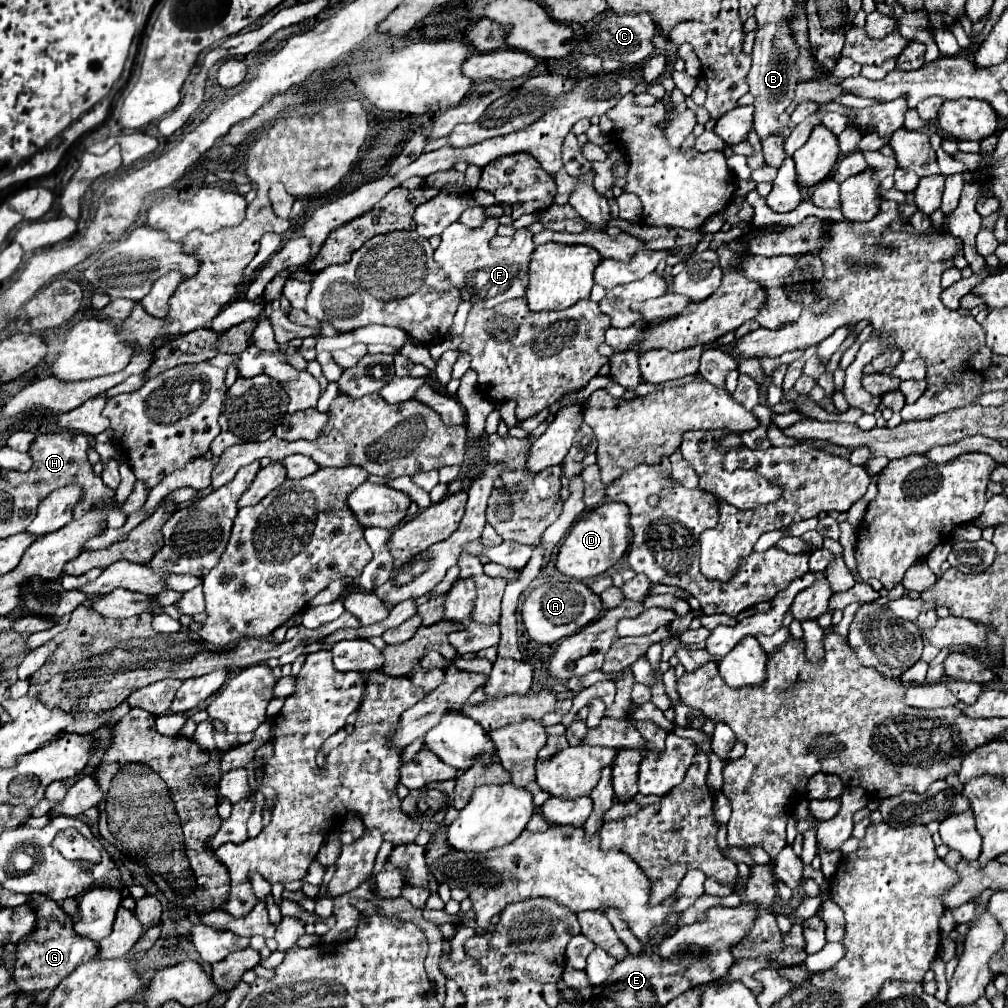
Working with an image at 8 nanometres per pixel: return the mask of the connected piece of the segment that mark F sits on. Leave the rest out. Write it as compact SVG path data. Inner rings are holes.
M460 222L450 224L442 232L442 242L434 252L436 262L442 264L444 272L452 280L454 286L462 292L462 298L472 304L484 304L486 308L498 306L512 298L522 298L524 290L528 288L528 262L532 258L532 250L536 244L532 242L532 232L528 228L516 230L512 244L508 248L490 248L490 238L484 238L482 228L472 230Z

